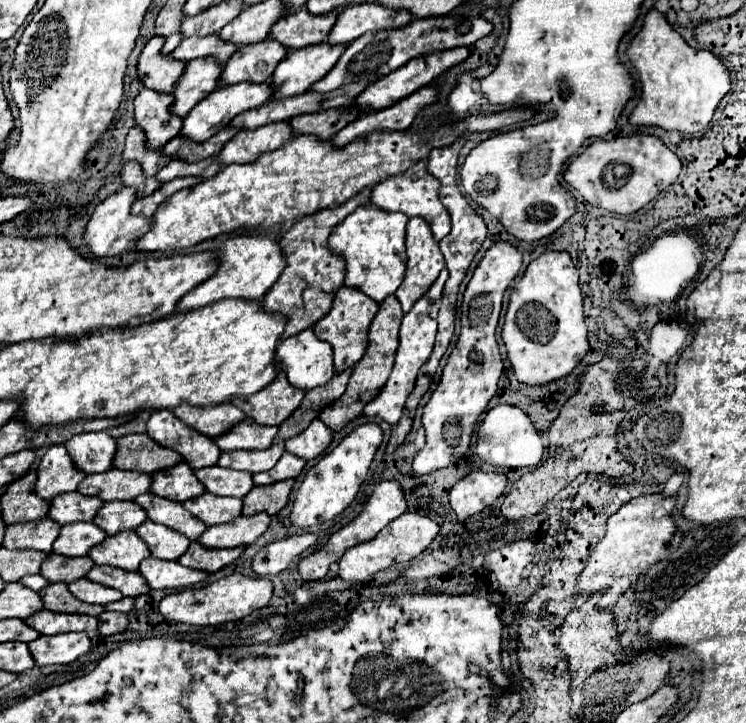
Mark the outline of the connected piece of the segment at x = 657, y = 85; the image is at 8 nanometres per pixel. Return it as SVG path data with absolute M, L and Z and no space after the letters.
M652 9L626 55L638 69L642 97L630 115L632 125L660 127L664 131L696 133L708 127L712 115L730 91L730 69L712 51L696 51L670 27L664 15Z

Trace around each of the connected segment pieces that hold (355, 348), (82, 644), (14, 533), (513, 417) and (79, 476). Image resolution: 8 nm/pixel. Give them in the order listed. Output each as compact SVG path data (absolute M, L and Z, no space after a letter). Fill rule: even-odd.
M342 287L334 297L334 305L332 305L330 313L324 315L312 327L312 331L322 341L328 341L332 345L332 349L334 349L334 371L336 373L342 373L344 369L354 367L362 359L362 355L366 353L366 347L368 347L368 329L370 329L370 323L372 323L376 313L378 313L378 303L374 299L366 297L362 291Z
M64 633L52 637L42 635L36 641L28 643L28 647L36 665L52 665L52 663L66 665L90 651L90 639L86 633Z
M48 517L28 523L14 523L6 527L4 543L6 549L38 549L44 553L52 553L52 543L60 533L60 525L50 521Z
M496 405L486 413L478 431L476 453L494 467L536 467L542 461L544 445L536 433L530 417L514 405Z
M52 445L40 459L36 471L38 471L36 495L46 501L50 501L60 493L74 491L78 483L86 477L80 469L74 467L62 445Z

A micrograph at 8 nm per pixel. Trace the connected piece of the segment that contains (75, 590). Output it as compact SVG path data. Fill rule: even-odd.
M86 577L70 583L68 589L70 589L70 593L72 593L74 597L78 597L80 601L84 601L84 603L96 603L96 605L106 605L106 603L110 603L110 601L120 601L120 599L124 597L118 589L110 589L110 587L92 583L92 581L88 581Z

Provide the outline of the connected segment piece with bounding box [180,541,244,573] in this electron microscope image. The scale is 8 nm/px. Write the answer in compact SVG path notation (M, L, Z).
M196 541L190 543L188 551L182 555L180 563L198 571L206 571L206 573L214 573L226 565L230 565L240 553L244 551L244 547L234 547L234 549L206 549L202 545L198 545Z

